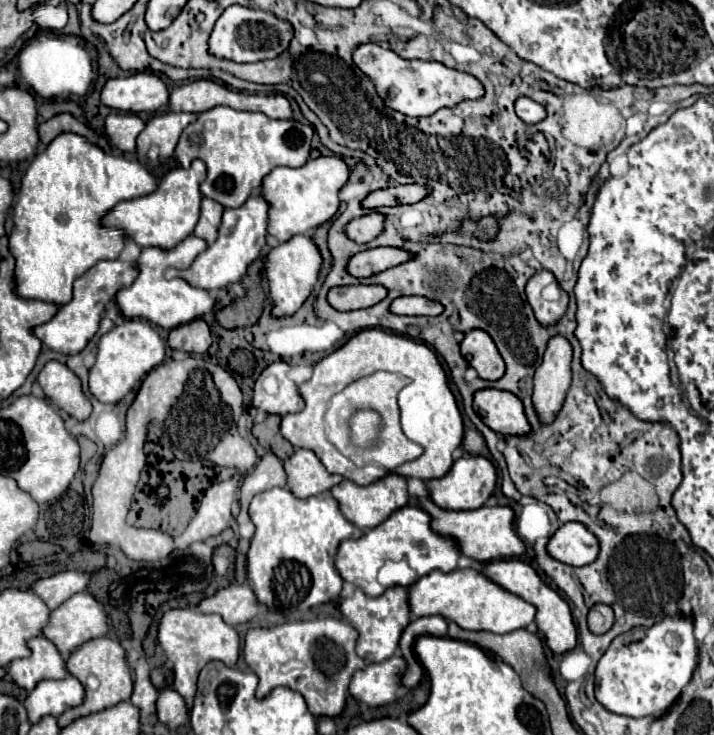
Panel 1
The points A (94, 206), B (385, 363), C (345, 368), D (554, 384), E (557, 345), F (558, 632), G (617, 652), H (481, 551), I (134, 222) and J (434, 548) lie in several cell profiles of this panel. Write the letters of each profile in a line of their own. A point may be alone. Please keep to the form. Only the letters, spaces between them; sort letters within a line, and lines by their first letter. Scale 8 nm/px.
A
B C
D E
F
G
H
I
J

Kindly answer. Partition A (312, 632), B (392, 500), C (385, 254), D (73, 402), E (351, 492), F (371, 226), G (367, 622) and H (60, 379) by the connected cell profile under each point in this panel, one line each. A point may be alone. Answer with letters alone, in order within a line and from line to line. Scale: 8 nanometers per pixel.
A
B E
C
D H
F
G

